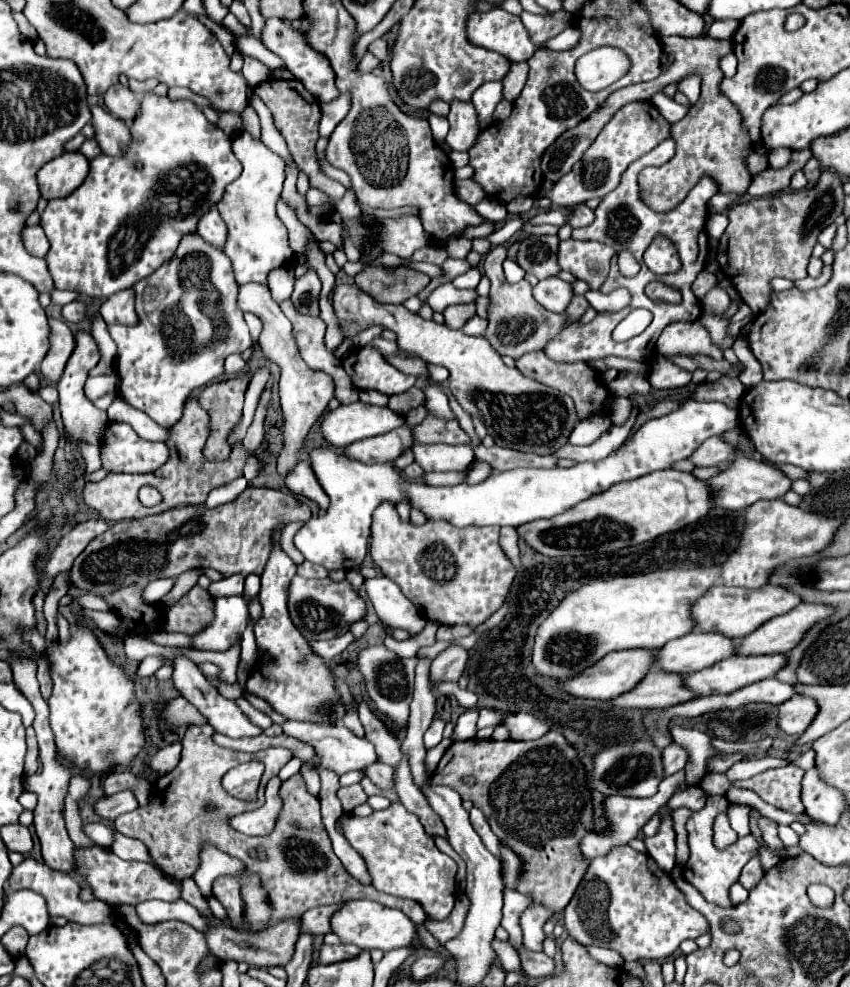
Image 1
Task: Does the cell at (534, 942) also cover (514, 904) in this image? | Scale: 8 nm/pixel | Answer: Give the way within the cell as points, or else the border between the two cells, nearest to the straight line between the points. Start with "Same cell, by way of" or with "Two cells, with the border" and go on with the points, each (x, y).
Two cells, with the border (523, 944), (523, 937), (521, 934), (519, 924), (520, 915), (522, 915), (522, 913), (528, 907), (530, 907), (531, 904), (533, 904), (533, 902)

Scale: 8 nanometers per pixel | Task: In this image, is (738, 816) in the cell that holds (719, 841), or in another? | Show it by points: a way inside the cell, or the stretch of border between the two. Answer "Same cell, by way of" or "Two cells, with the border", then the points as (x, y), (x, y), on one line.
Two cells, with the border (726, 809), (730, 825), (732, 826), (732, 829), (734, 829), (734, 831), (738, 833), (739, 838)

